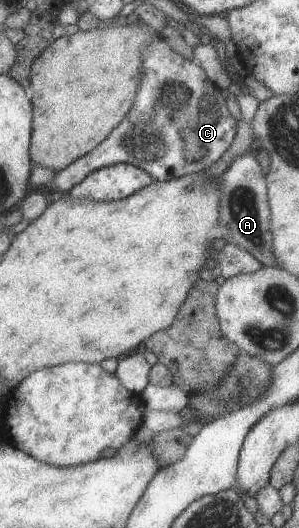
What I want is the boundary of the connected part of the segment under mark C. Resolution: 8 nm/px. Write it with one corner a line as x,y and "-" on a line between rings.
165,40
151,42
141,49
141,76
136,97
118,125
93,150
75,159
70,165
56,172
51,183
41,186
44,191
68,193
79,181
94,170
124,162
135,165
151,175
153,180
165,182
172,178
201,172
212,165
232,143
237,121
230,116
224,97
195,61
185,60
174,52

